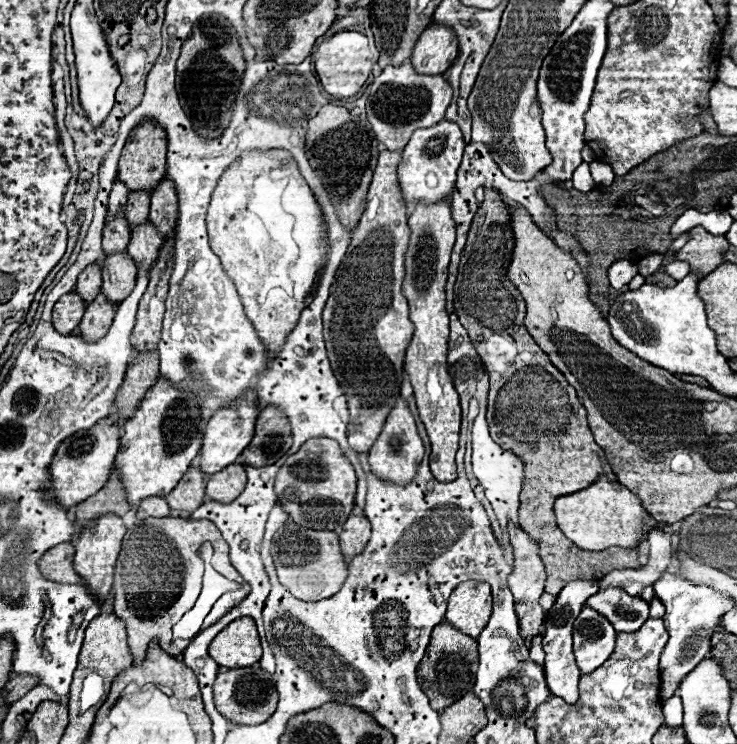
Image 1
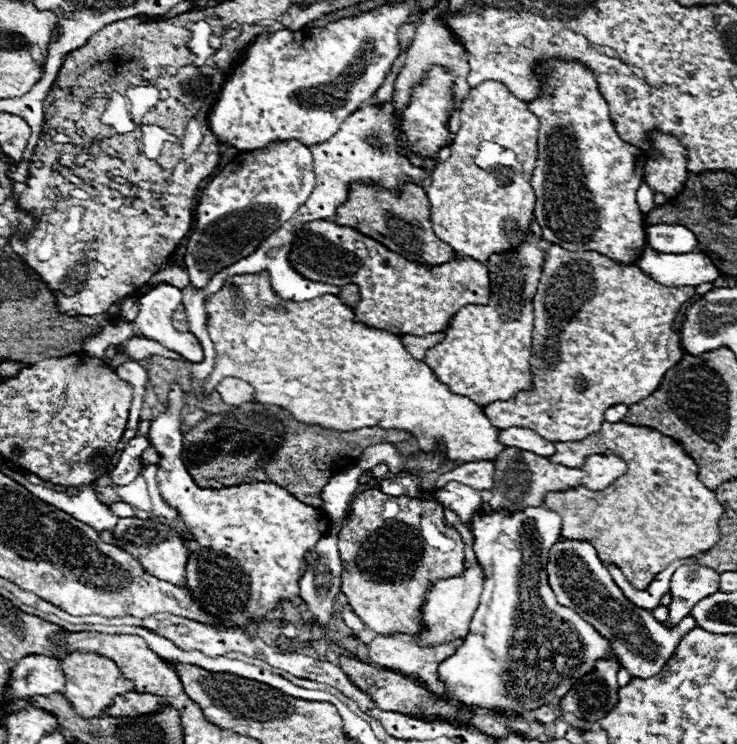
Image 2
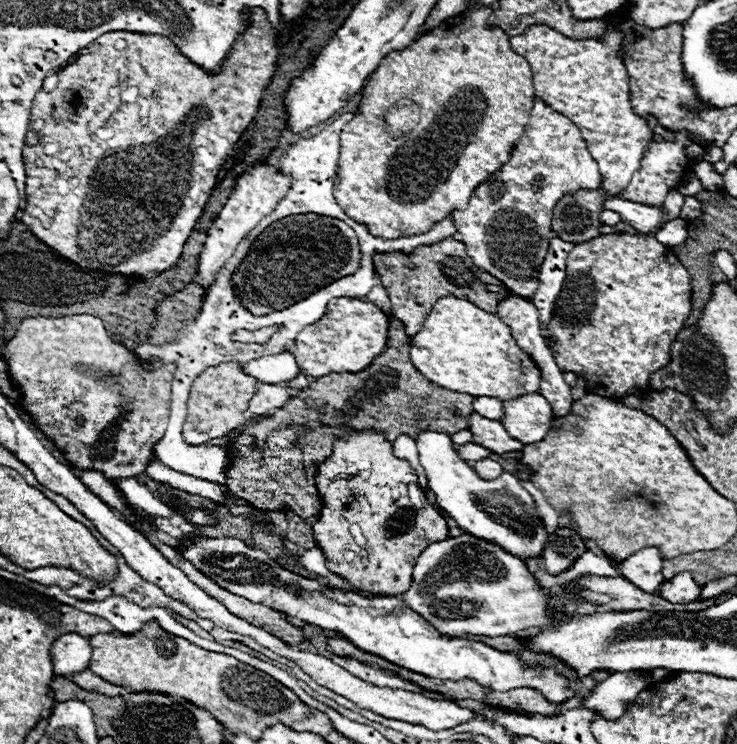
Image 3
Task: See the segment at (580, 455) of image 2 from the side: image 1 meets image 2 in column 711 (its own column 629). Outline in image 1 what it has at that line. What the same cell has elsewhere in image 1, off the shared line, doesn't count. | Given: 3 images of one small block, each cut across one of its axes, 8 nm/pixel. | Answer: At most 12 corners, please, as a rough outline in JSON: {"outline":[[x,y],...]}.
{"outline":[[600,476],[558,496],[560,530],[582,550],[632,548],[660,526]]}

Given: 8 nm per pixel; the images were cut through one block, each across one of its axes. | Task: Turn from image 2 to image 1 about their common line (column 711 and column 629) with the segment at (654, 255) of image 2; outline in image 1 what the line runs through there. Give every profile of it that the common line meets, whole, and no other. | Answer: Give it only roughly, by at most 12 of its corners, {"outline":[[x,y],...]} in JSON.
{"outline":[[620,259],[608,272],[614,290],[626,284],[638,274],[638,264]]}

